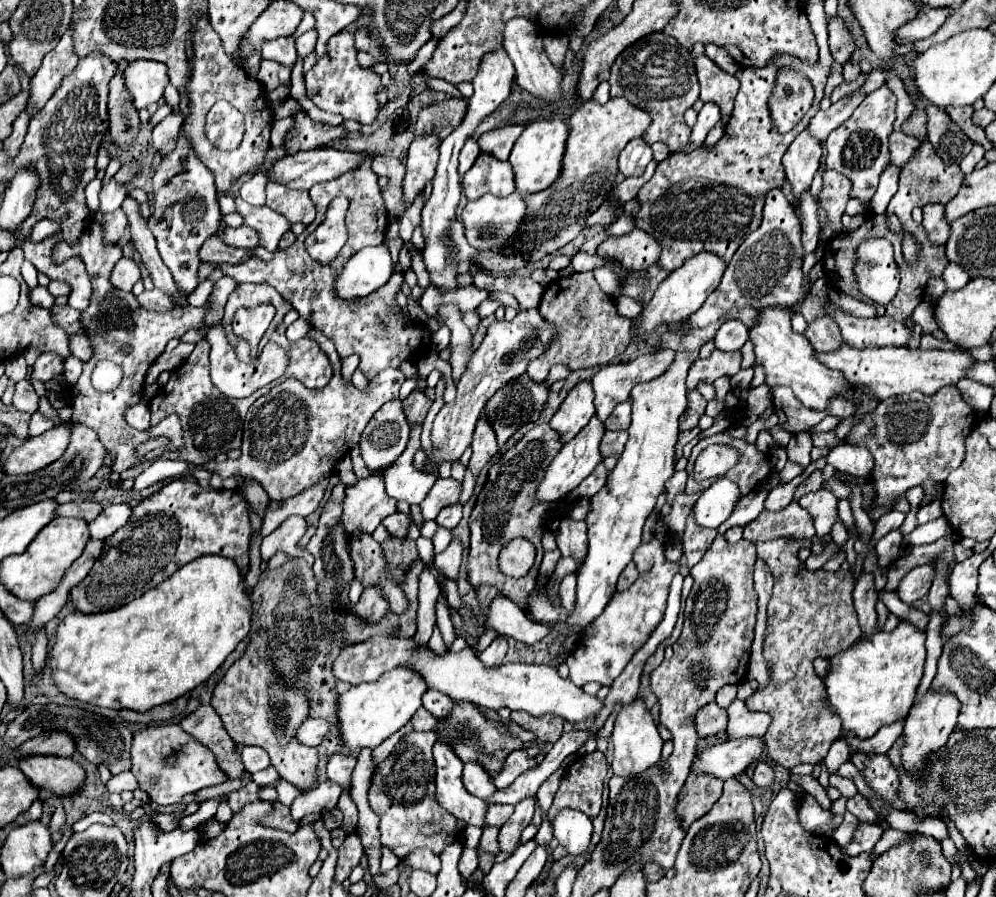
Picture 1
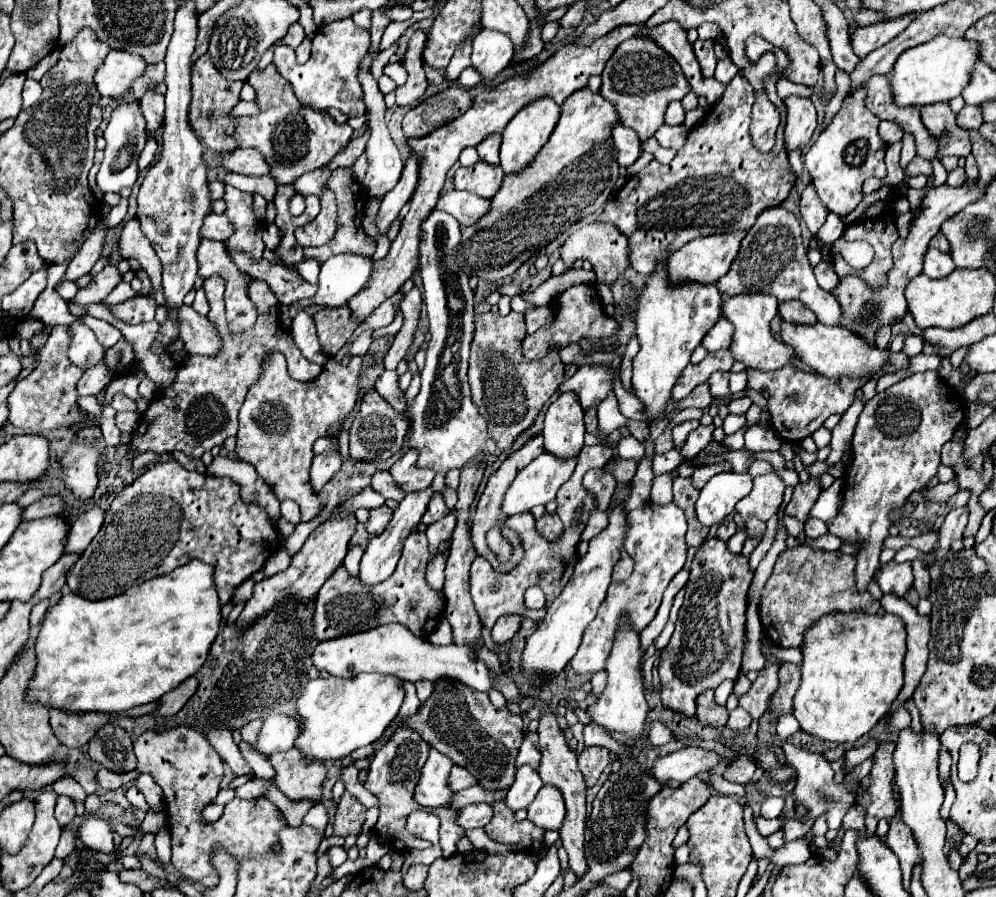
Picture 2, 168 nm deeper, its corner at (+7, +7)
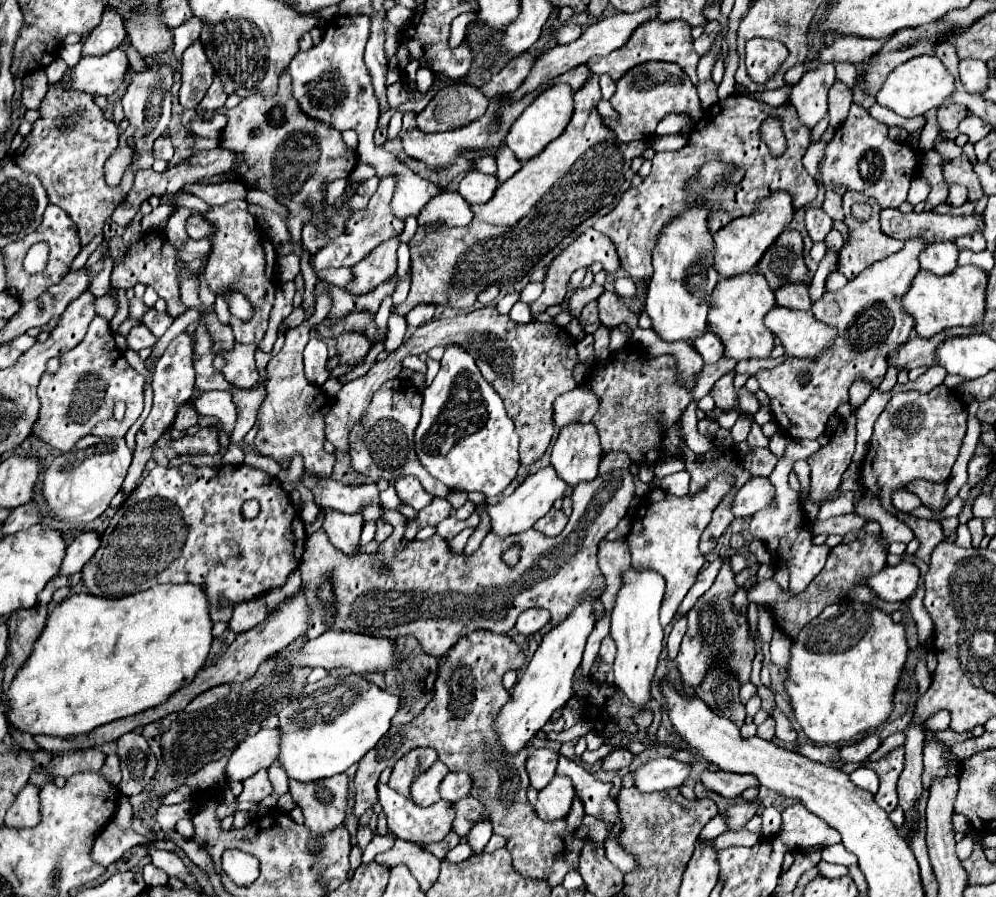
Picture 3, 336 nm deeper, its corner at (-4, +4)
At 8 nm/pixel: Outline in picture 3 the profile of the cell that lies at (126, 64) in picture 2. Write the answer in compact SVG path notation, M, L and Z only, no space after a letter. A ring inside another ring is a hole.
M113 49L101 57L83 57L71 69L71 83L65 83L73 89L97 95L115 95L117 89L125 83L129 71L127 49Z

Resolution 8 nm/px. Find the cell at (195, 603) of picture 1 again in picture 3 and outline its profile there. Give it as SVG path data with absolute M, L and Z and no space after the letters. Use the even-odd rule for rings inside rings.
M195 583L159 585L159 587L151 587L147 591L139 591L135 595L129 595L129 597L121 597L121 599L103 599L103 597L93 597L89 593L75 593L71 597L67 597L65 601L61 601L53 609L41 637L35 643L35 649L33 649L31 657L27 659L23 669L19 669L19 673L15 675L15 681L11 683L7 695L3 697L7 721L13 727L17 727L21 731L27 731L31 735L47 733L47 735L57 735L57 737L71 737L71 735L89 733L99 725L105 725L105 723L111 723L115 719L123 719L123 717L141 713L145 709L157 707L159 703L165 703L175 691L179 691L179 687L185 687L187 683L191 683L191 679L195 679L195 675L205 665L211 643L213 643L213 621L209 617L207 593L205 593L205 587L195 587Z

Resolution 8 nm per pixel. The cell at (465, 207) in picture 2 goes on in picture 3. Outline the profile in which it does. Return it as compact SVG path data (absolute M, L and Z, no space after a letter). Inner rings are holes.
M455 191L455 193L439 193L431 203L427 203L419 213L419 225L443 221L447 227L465 227L473 219L471 205Z

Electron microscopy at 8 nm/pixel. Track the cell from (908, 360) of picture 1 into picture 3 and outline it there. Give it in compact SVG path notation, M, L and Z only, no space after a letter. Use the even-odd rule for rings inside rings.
M779 305L767 313L765 325L791 357L817 359L837 335L835 327L819 323L811 311L791 311Z

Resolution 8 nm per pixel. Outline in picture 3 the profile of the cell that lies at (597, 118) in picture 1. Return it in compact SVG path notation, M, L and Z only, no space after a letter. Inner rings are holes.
M593 75L575 95L575 113L559 139L549 143L535 159L529 159L511 179L497 187L497 193L491 201L483 205L473 205L473 221L467 227L419 227L415 237L409 241L411 247L411 291L405 303L401 303L395 313L407 315L417 303L441 303L451 305L455 309L471 307L477 301L477 293L487 289L489 285L511 287L521 281L533 265L555 249L567 235L573 233L583 221L593 217L599 209L615 203L619 193L623 191L625 171L631 169L633 157L641 155L643 143L619 143L615 139L615 131L611 133L603 123L603 117L597 111L597 103L601 101L599 79Z

